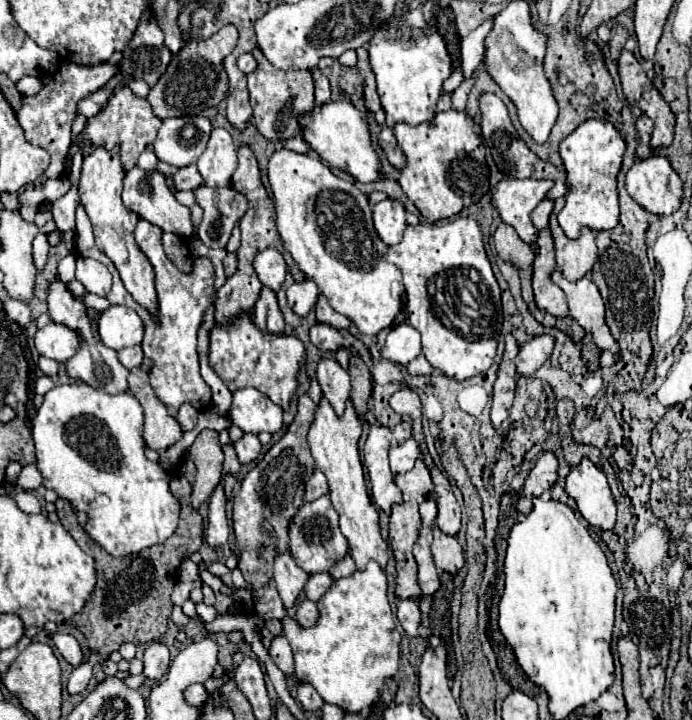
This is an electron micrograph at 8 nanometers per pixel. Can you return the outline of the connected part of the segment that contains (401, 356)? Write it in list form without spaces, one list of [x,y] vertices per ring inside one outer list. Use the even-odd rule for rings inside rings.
[[[407,323],[393,327],[381,349],[381,357],[385,357],[387,361],[393,361],[393,363],[399,363],[399,365],[407,365],[419,353],[421,353],[419,333]]]

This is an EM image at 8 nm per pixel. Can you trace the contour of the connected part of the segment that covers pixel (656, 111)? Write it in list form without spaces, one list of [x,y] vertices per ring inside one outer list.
[[[623,49],[617,65],[627,103],[631,107],[641,109],[647,117],[655,121],[651,133],[651,149],[669,147],[673,141],[673,127],[675,127],[673,111],[667,107],[667,103],[663,103],[663,97],[659,95],[659,91],[655,91],[653,83],[647,79],[643,67],[639,65],[633,53]]]

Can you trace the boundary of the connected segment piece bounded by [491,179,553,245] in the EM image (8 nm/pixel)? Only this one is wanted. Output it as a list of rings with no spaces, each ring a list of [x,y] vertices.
[[[503,179],[495,185],[491,203],[499,211],[501,221],[511,225],[525,243],[533,245],[539,231],[535,231],[529,215],[551,187],[549,179]]]

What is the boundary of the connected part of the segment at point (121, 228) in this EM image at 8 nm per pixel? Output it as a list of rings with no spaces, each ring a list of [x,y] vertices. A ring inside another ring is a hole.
[[[103,147],[95,149],[91,155],[83,159],[81,167],[81,183],[79,183],[79,203],[85,207],[93,235],[95,235],[95,245],[101,253],[105,253],[113,265],[119,271],[119,277],[125,285],[125,289],[131,293],[131,297],[147,309],[155,321],[157,321],[157,293],[155,293],[155,281],[153,281],[153,269],[149,259],[139,251],[133,239],[133,231],[137,225],[137,215],[133,211],[127,211],[121,201],[121,191],[123,191],[123,177],[125,171],[119,161],[119,151],[105,151]]]

